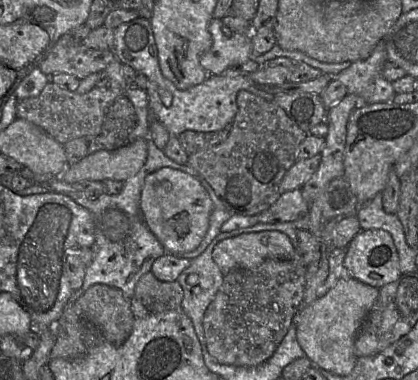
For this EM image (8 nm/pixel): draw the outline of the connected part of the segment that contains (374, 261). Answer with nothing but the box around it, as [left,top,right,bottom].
[344,229,402,289]

